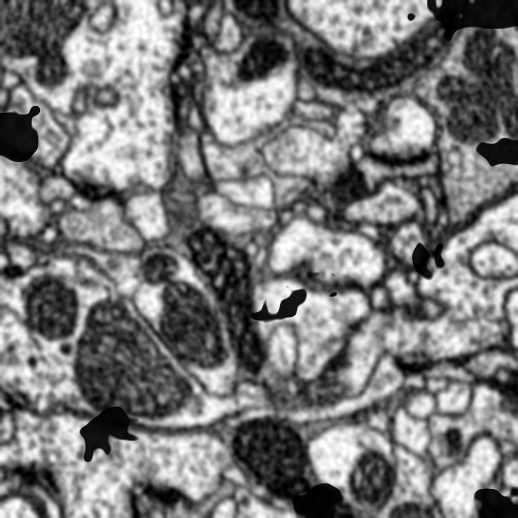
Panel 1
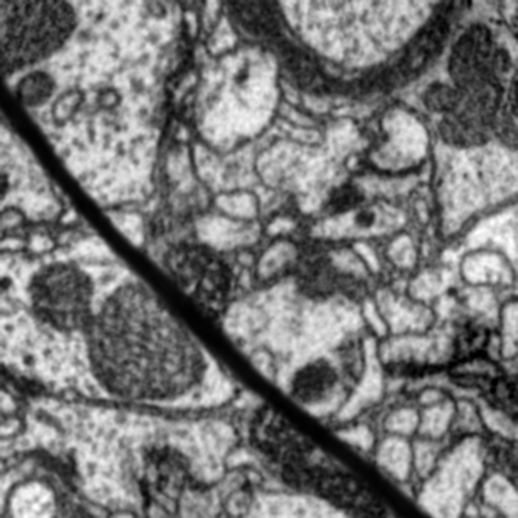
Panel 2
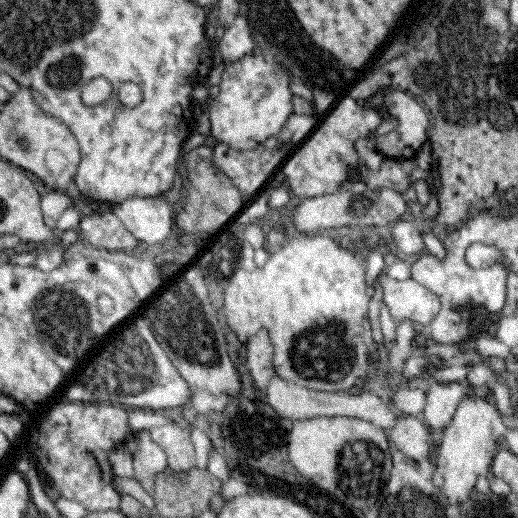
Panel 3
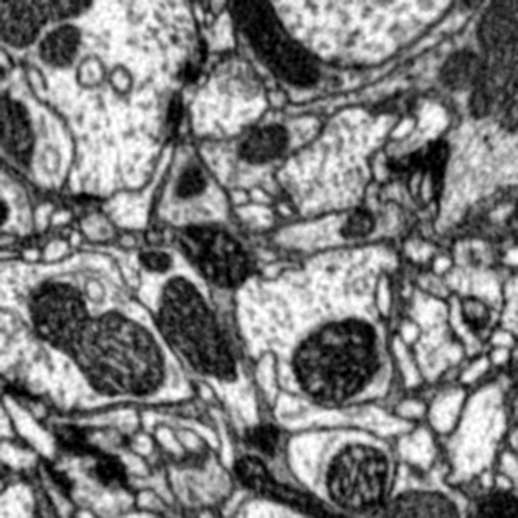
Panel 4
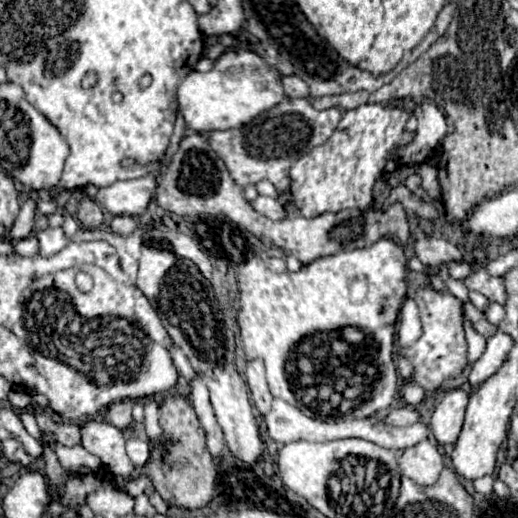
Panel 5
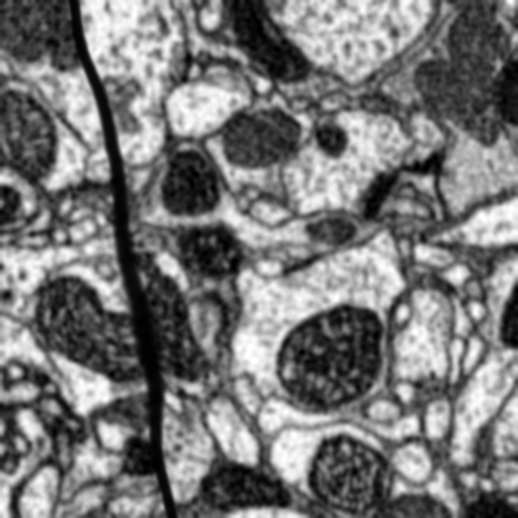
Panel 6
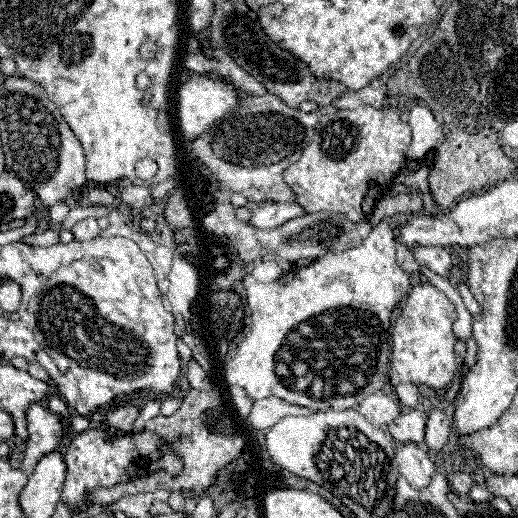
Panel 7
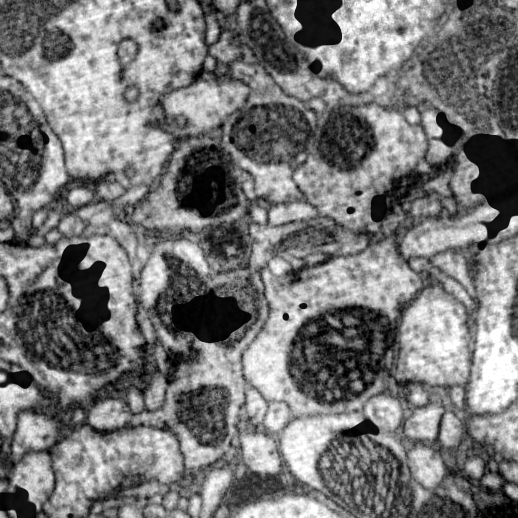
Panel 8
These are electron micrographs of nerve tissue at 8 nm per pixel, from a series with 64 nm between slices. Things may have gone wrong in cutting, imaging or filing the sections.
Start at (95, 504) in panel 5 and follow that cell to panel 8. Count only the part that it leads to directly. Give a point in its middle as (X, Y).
(130, 515)

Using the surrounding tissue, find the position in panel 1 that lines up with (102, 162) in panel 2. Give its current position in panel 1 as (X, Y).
(118, 147)

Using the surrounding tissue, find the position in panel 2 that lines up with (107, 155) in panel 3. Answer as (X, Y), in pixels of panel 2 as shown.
(80, 163)

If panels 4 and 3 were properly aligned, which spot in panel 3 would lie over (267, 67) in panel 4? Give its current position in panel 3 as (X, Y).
(287, 70)

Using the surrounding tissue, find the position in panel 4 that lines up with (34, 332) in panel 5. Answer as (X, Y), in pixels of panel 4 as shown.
(44, 324)

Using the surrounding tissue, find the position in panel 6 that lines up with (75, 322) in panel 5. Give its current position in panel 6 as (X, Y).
(96, 315)

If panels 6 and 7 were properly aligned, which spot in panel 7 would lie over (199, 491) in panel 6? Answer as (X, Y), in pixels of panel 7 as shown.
(225, 481)

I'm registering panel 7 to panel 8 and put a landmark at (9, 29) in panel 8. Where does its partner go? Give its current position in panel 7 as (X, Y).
(25, 28)

